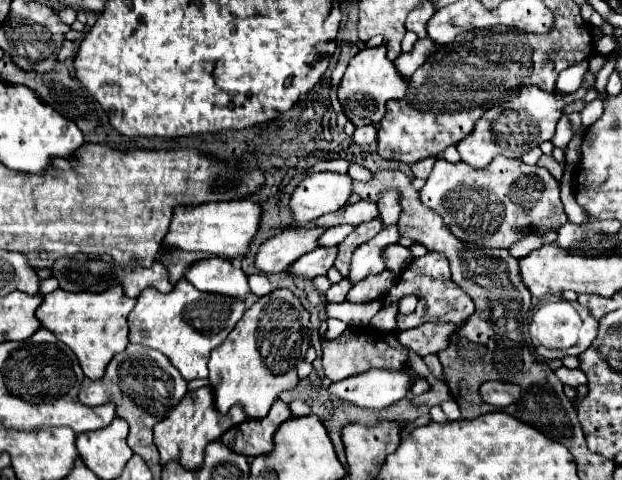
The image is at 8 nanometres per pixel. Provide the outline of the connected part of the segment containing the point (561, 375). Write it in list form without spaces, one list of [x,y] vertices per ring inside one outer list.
[[[560,367],[554,371],[556,377],[568,385],[568,387],[578,387],[578,385],[584,385],[586,383],[586,375],[580,371],[580,369],[566,369],[566,367]]]

